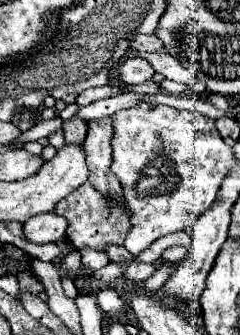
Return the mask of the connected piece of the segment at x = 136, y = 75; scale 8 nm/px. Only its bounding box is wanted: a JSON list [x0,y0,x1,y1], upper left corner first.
[117,56,155,84]

